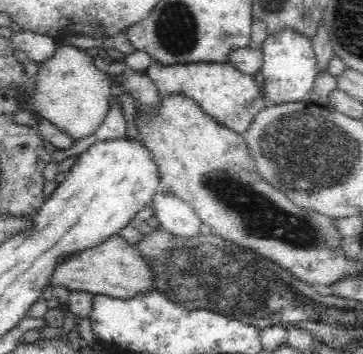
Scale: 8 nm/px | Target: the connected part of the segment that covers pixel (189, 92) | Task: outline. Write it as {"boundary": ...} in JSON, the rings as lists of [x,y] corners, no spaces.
{"boundary":[[[155,61],[148,66],[145,74],[156,84],[161,96],[181,94],[192,98],[205,114],[239,135],[251,126],[255,115],[265,108],[265,100],[254,77],[241,74],[229,63],[195,62],[165,66]]]}

